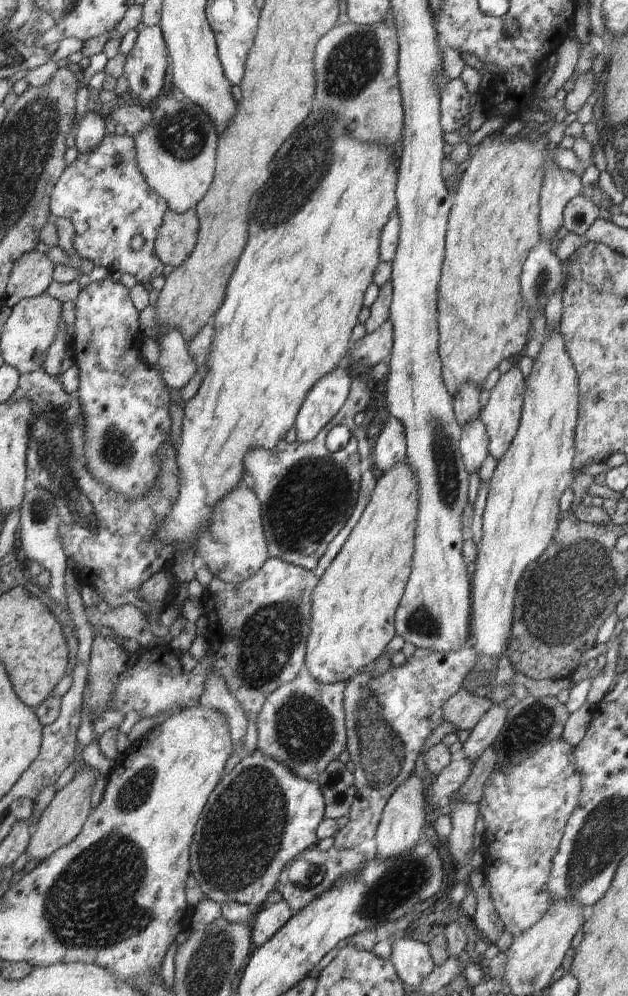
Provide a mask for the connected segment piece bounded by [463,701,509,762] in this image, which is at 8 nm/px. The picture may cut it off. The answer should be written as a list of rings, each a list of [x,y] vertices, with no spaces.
[[[505,701],[494,703],[493,707],[490,707],[485,715],[482,715],[478,724],[471,730],[468,739],[463,744],[463,756],[474,762],[479,754],[488,748],[488,745],[494,744],[506,722],[508,713]]]

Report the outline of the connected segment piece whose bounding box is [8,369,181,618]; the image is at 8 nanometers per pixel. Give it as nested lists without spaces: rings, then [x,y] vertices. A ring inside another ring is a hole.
[[[44,369],[20,375],[18,386],[8,401],[17,401],[21,398],[29,398],[33,402],[33,411],[29,420],[29,443],[27,452],[27,478],[29,485],[42,487],[50,491],[57,504],[60,517],[59,533],[65,555],[76,561],[76,571],[82,568],[82,548],[84,548],[84,566],[94,572],[104,582],[114,580],[114,594],[100,593],[100,600],[107,602],[113,610],[122,605],[134,605],[148,618],[150,605],[140,597],[140,586],[153,574],[165,571],[172,574],[175,564],[175,544],[164,543],[157,540],[157,529],[161,528],[161,522],[171,513],[175,505],[179,487],[179,472],[175,452],[171,445],[171,436],[161,451],[161,471],[157,478],[157,486],[139,501],[128,501],[122,495],[116,495],[108,487],[96,482],[93,476],[86,470],[83,455],[83,422],[79,400],[75,394],[67,393],[59,378],[50,376]]]

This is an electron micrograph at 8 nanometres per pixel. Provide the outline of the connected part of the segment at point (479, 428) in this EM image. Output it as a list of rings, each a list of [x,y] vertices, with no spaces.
[[[480,417],[463,424],[459,447],[468,472],[479,472],[489,454],[489,436]]]

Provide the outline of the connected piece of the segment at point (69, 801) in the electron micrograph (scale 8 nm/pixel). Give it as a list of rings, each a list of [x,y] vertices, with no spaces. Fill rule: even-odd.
[[[89,766],[85,767],[78,771],[73,778],[70,778],[61,790],[56,791],[54,798],[41,814],[36,831],[29,838],[26,853],[30,860],[43,861],[47,856],[52,855],[55,850],[78,836],[86,817],[93,810],[91,792],[98,775],[95,769]]]

